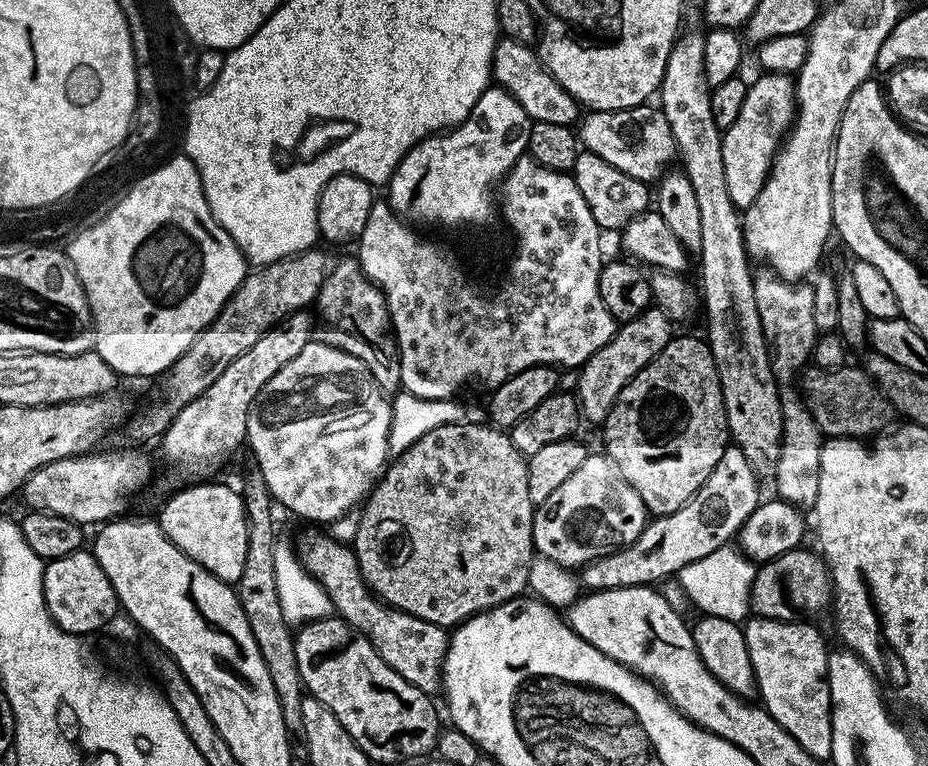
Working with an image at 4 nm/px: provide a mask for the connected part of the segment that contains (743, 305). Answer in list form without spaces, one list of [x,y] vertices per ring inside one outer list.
[[[686,32],[670,50],[658,89],[658,107],[666,114],[666,122],[670,122],[679,163],[684,163],[682,171],[690,178],[690,186],[694,186],[694,198],[698,198],[702,222],[698,292],[702,297],[702,310],[704,308],[708,314],[706,343],[718,370],[728,430],[735,447],[746,454],[746,462],[750,462],[757,477],[772,478],[776,474],[782,442],[782,393],[776,389],[778,381],[772,371],[772,358],[758,318],[754,268],[751,268],[748,248],[744,245],[742,212],[730,198],[730,190],[726,190],[722,129],[716,125],[714,113],[710,111],[712,93],[704,73],[705,33]]]

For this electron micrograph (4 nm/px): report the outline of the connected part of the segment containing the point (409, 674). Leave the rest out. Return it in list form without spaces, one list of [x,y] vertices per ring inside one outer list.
[[[308,532],[298,544],[298,555],[304,569],[328,592],[335,615],[352,627],[352,631],[364,636],[378,650],[378,654],[406,682],[418,686],[418,690],[436,694],[442,688],[444,659],[448,653],[449,629],[440,628],[425,620],[414,618],[397,608],[389,608],[383,600],[372,595],[372,589],[360,576],[356,553],[347,543],[331,534]]]

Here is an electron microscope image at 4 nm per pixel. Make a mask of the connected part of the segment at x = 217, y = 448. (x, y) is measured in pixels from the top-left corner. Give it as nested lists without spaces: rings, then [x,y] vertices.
[[[304,310],[291,312],[269,332],[262,334],[262,338],[258,338],[258,342],[254,342],[254,346],[250,346],[250,350],[246,350],[246,354],[238,354],[238,358],[234,358],[234,362],[230,362],[230,366],[226,366],[226,370],[222,370],[222,374],[218,374],[217,380],[202,395],[194,398],[194,402],[182,406],[180,411],[173,415],[172,424],[164,431],[162,437],[165,458],[170,463],[176,464],[178,471],[192,476],[188,478],[215,477],[212,475],[219,470],[220,464],[226,463],[239,450],[240,444],[242,448],[247,441],[248,415],[262,386],[266,386],[266,382],[270,382],[270,378],[274,378],[274,374],[278,374],[278,370],[282,370],[282,366],[286,366],[286,362],[290,362],[290,358],[298,358],[298,354],[302,354],[304,347],[313,343],[313,340],[314,320]]]

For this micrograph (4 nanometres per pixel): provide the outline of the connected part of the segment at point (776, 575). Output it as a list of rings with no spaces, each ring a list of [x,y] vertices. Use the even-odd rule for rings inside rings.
[[[804,546],[795,548],[778,558],[763,561],[757,567],[750,601],[751,611],[757,617],[796,622],[801,618],[812,618],[808,616],[833,603],[832,575],[824,565],[824,558],[819,551],[807,552],[806,549]]]

